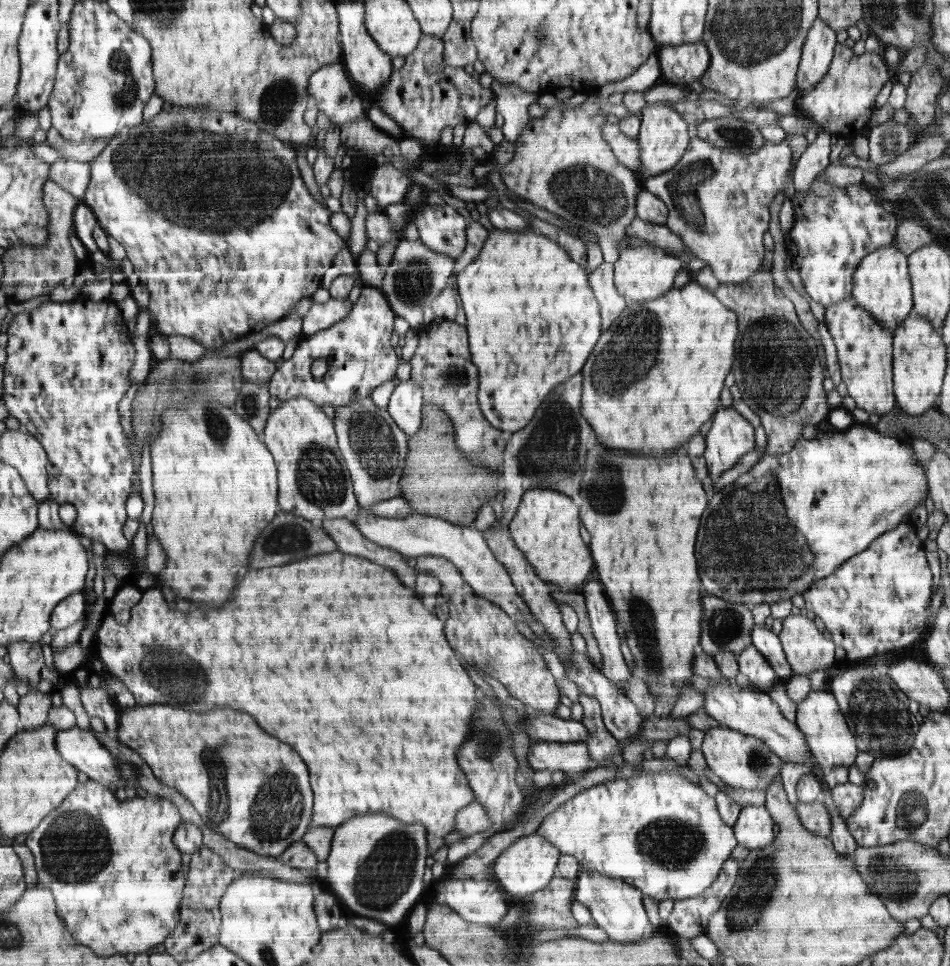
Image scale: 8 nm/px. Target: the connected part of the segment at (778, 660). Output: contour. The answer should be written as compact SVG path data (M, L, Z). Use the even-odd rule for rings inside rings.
M755 624L751 632L752 645L761 652L770 666L776 671L780 680L786 681L793 674L790 663L785 657L779 636L773 631L766 629L764 624Z

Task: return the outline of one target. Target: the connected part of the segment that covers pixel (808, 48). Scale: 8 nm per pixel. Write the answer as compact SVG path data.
M817 16L803 42L801 59L797 68L799 96L804 96L828 72L837 45L837 33Z

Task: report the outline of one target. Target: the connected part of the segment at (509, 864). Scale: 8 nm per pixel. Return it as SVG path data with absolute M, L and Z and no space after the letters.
M531 833L516 839L516 842L508 846L492 866L489 874L492 880L499 882L499 888L511 898L513 896L524 897L544 891L551 883L556 864L560 857L560 849L556 848L551 841L546 840L538 833Z

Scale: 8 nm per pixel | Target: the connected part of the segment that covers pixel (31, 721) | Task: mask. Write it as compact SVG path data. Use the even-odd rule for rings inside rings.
M51 690L22 692L17 705L22 729L34 730L47 722L48 710L52 707Z

